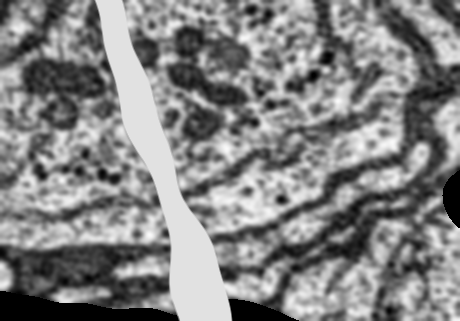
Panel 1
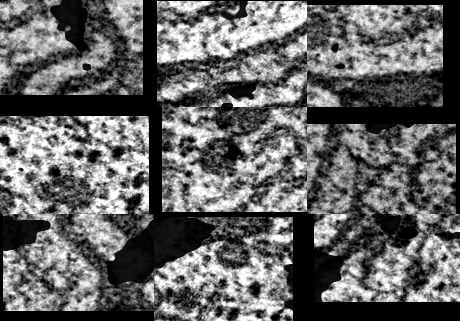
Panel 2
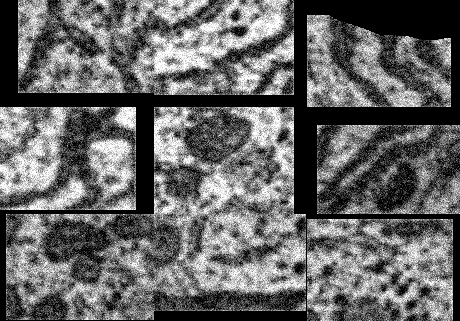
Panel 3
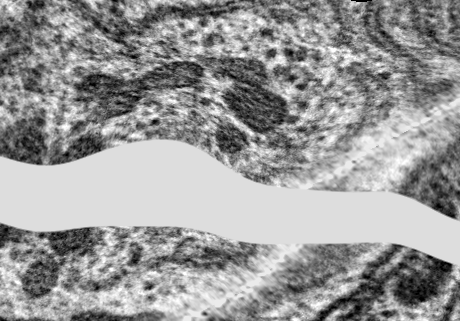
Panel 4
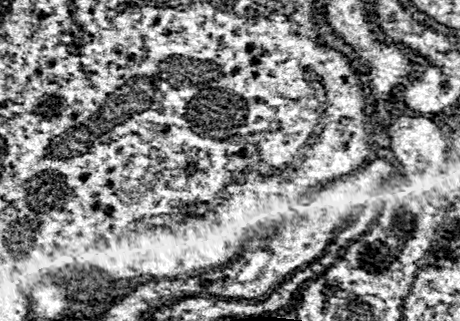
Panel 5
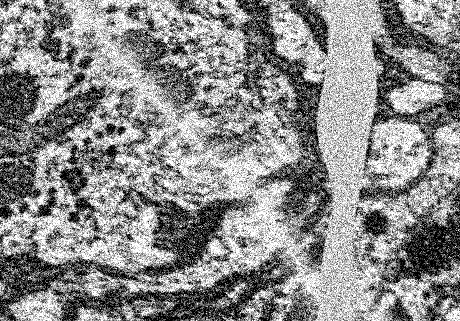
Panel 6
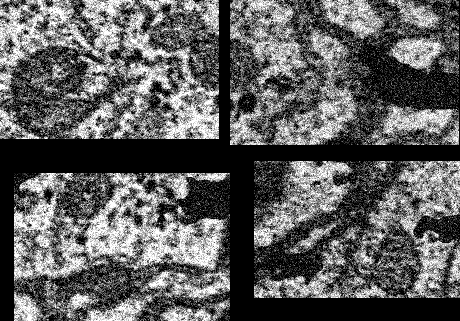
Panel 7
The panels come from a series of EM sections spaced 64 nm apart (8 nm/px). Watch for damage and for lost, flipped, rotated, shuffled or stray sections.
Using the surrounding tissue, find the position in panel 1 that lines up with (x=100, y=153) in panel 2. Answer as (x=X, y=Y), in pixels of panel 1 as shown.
(x=250, y=14)

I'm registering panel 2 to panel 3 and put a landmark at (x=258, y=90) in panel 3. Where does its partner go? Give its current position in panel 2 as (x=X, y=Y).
(x=276, y=81)

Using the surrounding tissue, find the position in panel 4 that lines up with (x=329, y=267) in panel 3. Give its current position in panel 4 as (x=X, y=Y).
(x=215, y=33)

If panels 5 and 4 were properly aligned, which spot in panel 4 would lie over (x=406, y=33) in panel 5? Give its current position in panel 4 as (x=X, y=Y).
(x=447, y=44)

